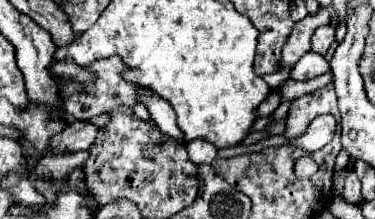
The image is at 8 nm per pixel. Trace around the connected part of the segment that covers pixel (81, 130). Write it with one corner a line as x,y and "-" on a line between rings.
72,120
72,124
66,126
64,132
60,132
58,136
54,136
50,140
52,150
56,152
76,152
76,150
88,150
90,144
94,144
94,140
98,138
98,132
102,128
84,122
84,120

